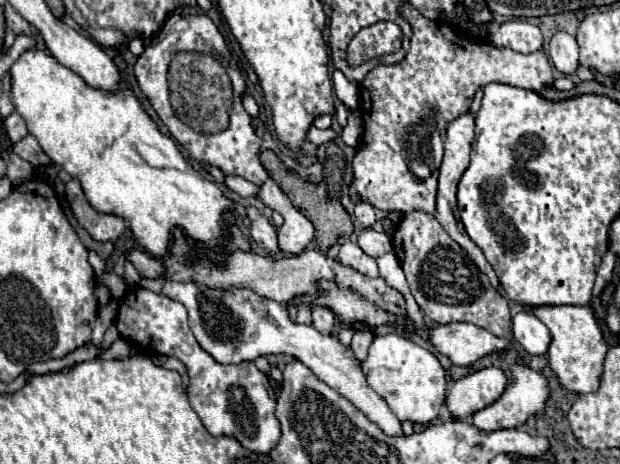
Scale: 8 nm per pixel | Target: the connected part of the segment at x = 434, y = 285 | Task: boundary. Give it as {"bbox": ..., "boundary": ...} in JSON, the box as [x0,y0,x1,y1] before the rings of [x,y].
{"bbox":[393,211,511,337],"boundary":[[[413,211],[403,217],[393,235],[393,253],[399,259],[409,289],[427,319],[439,325],[465,321],[491,331],[497,337],[509,337],[511,315],[507,299],[493,289],[487,277],[467,257],[467,253],[445,233],[441,223],[423,211]]]}

